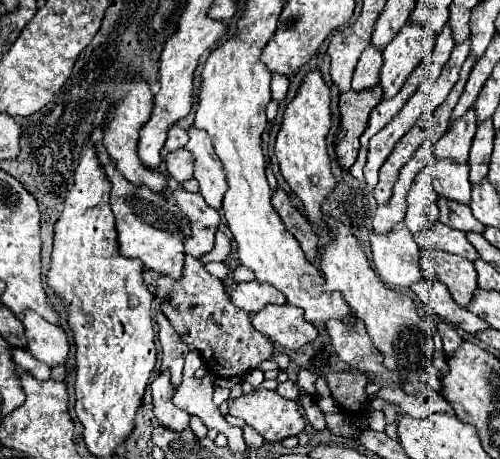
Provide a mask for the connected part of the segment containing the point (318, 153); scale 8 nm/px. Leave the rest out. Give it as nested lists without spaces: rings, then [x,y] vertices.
[[[314,68],[304,76],[296,96],[284,108],[284,118],[282,118],[280,132],[276,136],[274,154],[278,158],[278,166],[280,166],[284,180],[288,182],[290,190],[304,202],[308,218],[316,224],[322,222],[320,206],[336,184],[334,176],[330,174],[330,160],[326,152],[326,134],[330,130],[330,124],[332,124],[330,90],[322,80],[320,70]]]

